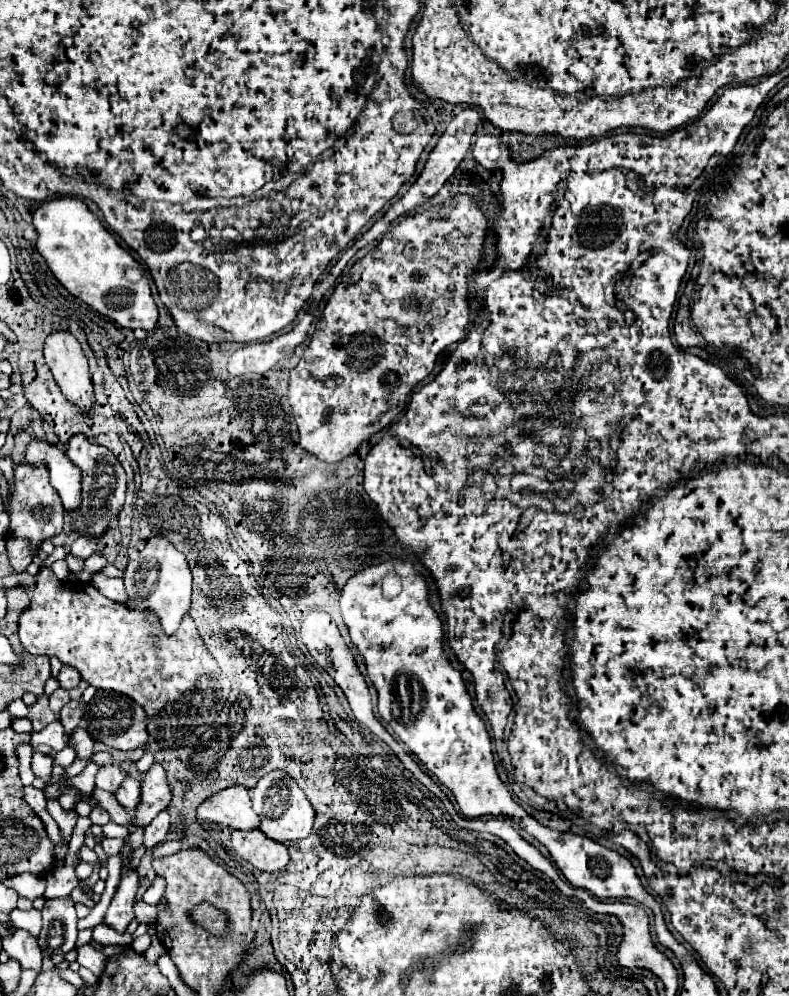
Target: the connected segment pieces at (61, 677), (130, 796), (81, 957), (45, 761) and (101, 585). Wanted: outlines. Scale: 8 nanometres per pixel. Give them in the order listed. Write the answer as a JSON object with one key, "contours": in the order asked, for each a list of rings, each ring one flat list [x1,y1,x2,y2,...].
{"contours":[[[62,666,62,670,60,670,56,680,60,682,60,688,74,690,78,686,78,682,80,682,80,674,72,666]],[[126,778,116,792,116,798,122,806,126,806,126,810,136,812,138,804,140,804,140,782,134,778]],[[90,944,78,948,78,964,88,968,90,972,94,972,96,976,100,976,100,972,106,966,106,962,108,962,108,956,98,952,98,950,94,950]],[[34,752,32,756,32,772,42,778,44,782,48,782,50,778,50,772,52,772,52,758,48,754,42,754,42,752]],[[94,574,92,576,92,586,104,594,106,598,114,600,114,602,126,602,126,590,124,590,124,580,122,578,108,578,102,574]]]}

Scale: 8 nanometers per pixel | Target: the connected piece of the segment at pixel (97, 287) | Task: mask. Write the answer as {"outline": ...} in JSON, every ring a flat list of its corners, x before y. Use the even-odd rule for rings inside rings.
{"outline":[[64,196,44,202,34,212,34,228,38,232,38,252,70,294,78,296,122,328,152,330,156,326,158,308,150,294,148,278,142,276,138,282,126,278,126,270,138,268,140,264,114,240,80,198]]}

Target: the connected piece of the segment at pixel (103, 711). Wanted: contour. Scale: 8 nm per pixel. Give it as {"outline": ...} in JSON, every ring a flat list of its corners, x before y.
{"outline":[[96,690,90,704,84,706,84,720,86,720,86,730,90,732,90,736,110,748,134,750,148,742,148,730,146,730,148,716,144,708,126,694]]}

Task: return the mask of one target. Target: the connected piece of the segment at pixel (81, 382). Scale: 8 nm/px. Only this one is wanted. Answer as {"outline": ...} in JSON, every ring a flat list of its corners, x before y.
{"outline":[[68,330,48,334,44,340,44,358,62,394,76,406,90,410,94,406,92,378,88,372,88,360,74,334]]}

